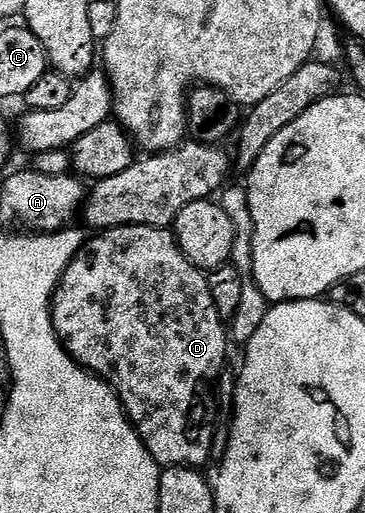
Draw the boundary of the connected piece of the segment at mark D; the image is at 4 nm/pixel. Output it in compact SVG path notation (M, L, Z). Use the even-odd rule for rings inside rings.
M130 225L93 234L56 287L52 324L73 359L113 387L132 427L161 468L203 468L217 442L212 386L224 371L230 335L210 297L208 275L184 255L171 230Z

